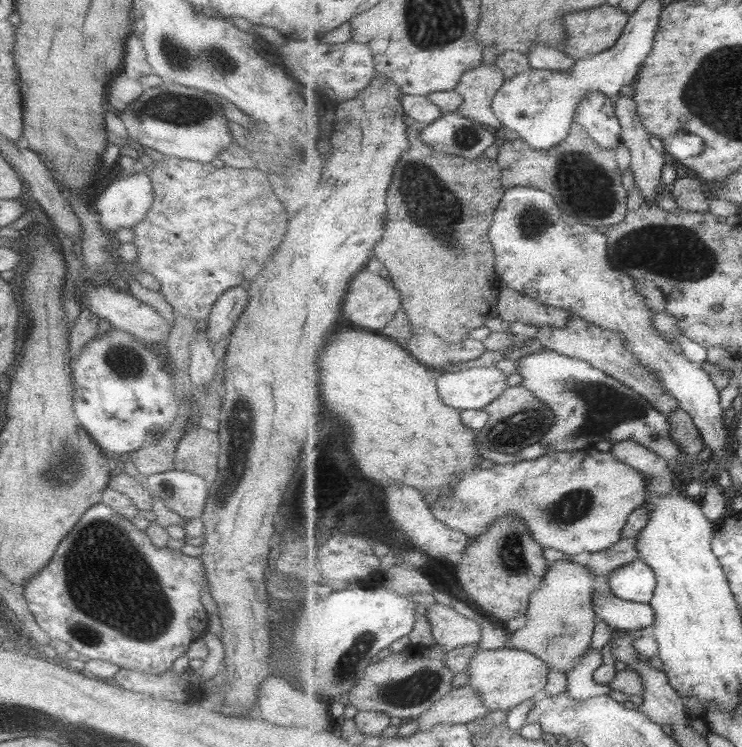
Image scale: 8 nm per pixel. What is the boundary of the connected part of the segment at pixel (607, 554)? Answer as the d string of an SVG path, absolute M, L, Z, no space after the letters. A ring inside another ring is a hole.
M637 537L623 538L617 544L614 544L612 548L603 552L592 553L586 568L592 574L596 574L596 589L594 590L594 594L611 595L611 574L616 569L633 563L639 558L641 556L639 556L639 549L637 549Z

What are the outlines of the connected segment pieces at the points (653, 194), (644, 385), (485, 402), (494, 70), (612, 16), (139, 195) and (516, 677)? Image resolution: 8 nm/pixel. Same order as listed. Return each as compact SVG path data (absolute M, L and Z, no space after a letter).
M618 96L614 98L616 116L622 125L622 142L632 156L629 166L635 172L636 186L640 188L645 203L657 203L657 192L661 186L661 174L667 160L663 152L651 146L651 135L641 123L638 107L633 98Z
M569 316L567 326L557 328L557 326L537 326L537 333L535 334L536 342L540 343L546 349L554 350L561 354L579 358L588 361L594 368L600 369L602 372L608 374L623 384L628 385L642 397L645 397L655 408L665 412L669 417L673 412L680 408L680 402L665 390L663 382L655 377L639 360L637 354L631 352L631 348L625 346L625 338L623 334L615 332L615 330L605 330L597 324L591 324L579 316Z
M494 364L443 373L437 375L436 381L445 404L463 411L488 407L505 392L507 378L509 376Z
M496 63L481 64L463 75L456 92L464 102L459 113L492 129L501 128L500 119L494 114L493 100L505 85L505 72Z
M601 6L569 14L565 16L569 38L565 40L567 44L562 45L562 50L576 61L593 58L615 46L629 20L629 13L620 6Z
M120 173L113 181L97 196L95 203L98 214L98 224L104 232L117 231L119 227L130 228L145 218L145 213L153 202L153 185L145 173L134 173L131 176Z
M506 646L493 652L485 652L485 649L480 648L471 658L465 671L469 671L471 675L468 684L481 693L481 701L485 703L489 714L496 710L504 712L514 710L521 702L544 694L550 668L541 658L529 652L508 649Z

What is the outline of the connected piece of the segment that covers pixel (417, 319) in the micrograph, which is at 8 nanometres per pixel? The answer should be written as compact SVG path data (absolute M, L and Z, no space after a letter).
M406 115L410 150L395 168L395 178L389 188L389 222L387 234L373 250L383 262L391 281L401 293L402 308L407 310L414 328L429 328L441 340L459 344L469 339L469 334L487 324L491 318L500 318L497 308L501 288L497 283L496 252L490 238L490 229L501 204L506 186L501 182L502 170L497 160L484 155L476 160L466 160L447 153L434 152L421 133L425 125Z

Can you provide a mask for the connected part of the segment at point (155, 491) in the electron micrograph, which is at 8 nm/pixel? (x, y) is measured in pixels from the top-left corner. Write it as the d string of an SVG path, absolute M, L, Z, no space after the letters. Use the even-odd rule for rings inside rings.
M166 470L145 476L141 486L151 498L158 498L185 521L199 520L209 485L201 476L184 470Z

